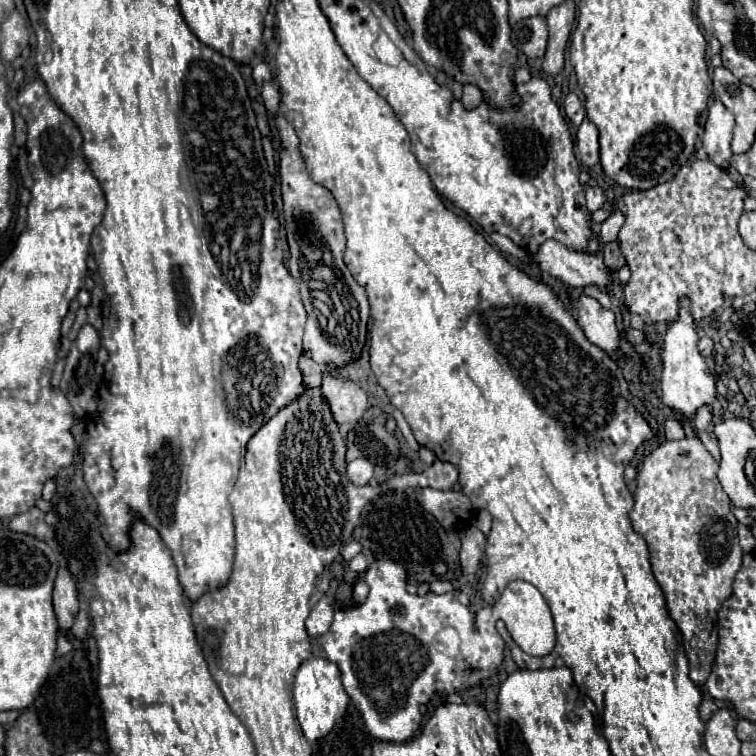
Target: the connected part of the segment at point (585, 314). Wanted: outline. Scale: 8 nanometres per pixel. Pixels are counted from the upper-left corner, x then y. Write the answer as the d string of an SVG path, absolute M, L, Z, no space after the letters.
M580 295L576 307L578 323L582 325L586 337L606 353L616 355L620 349L620 331L616 325L616 315L610 309L604 309L596 299L588 295Z

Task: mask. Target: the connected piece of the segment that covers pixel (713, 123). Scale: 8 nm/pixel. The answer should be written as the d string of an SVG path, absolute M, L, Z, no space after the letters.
M716 99L708 111L708 121L704 125L701 141L710 161L720 169L730 167L732 129L734 129L734 115Z

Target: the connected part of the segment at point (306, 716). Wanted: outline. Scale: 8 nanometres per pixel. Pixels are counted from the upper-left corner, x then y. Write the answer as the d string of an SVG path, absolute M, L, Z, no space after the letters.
M310 657L300 665L294 681L294 705L296 705L298 723L308 741L318 741L326 737L326 733L330 733L330 729L334 727L336 719L344 715L348 703L350 699L342 689L340 671L334 663L326 661L324 657Z

